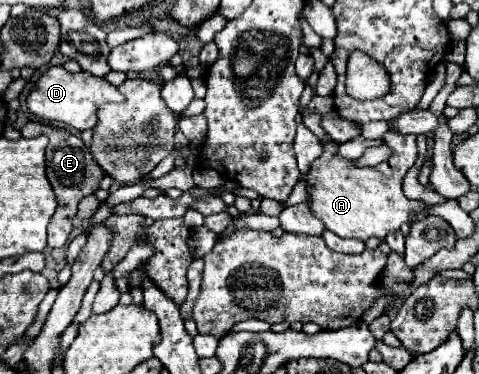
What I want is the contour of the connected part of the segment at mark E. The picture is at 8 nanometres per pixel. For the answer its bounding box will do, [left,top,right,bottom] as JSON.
[24,122,104,248]

